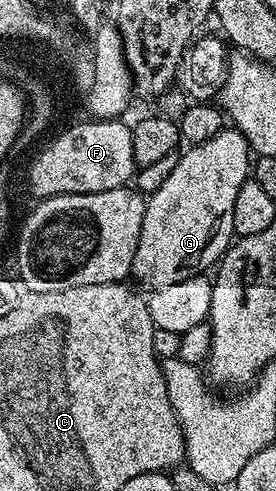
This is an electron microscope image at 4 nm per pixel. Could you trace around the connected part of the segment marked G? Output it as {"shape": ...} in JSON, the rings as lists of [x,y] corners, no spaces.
{"shape":[[[227,128],[222,130],[216,136],[212,136],[212,140],[208,140],[204,144],[200,144],[199,146],[190,146],[187,149],[187,154],[184,153],[179,157],[178,163],[176,164],[176,168],[172,168],[172,176],[168,176],[168,180],[164,180],[164,184],[160,184],[160,188],[156,188],[156,192],[149,197],[146,198],[146,211],[144,212],[144,224],[140,228],[140,240],[136,244],[136,256],[132,260],[132,268],[130,269],[130,273],[132,275],[133,281],[135,283],[143,282],[144,285],[150,286],[149,288],[157,288],[159,286],[167,286],[168,284],[176,284],[180,280],[184,280],[185,278],[191,278],[194,274],[201,274],[203,272],[209,271],[209,266],[213,267],[215,263],[221,259],[222,255],[226,253],[228,247],[231,245],[232,239],[235,237],[234,233],[234,225],[232,224],[232,204],[236,204],[236,195],[240,192],[240,188],[247,182],[247,180],[251,177],[252,174],[252,151],[250,149],[249,140],[245,138],[245,136],[241,133],[240,130],[235,128]]]}

